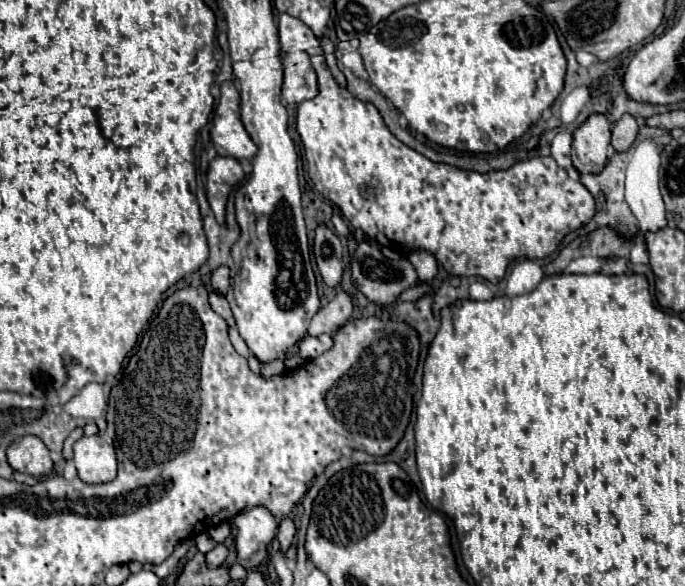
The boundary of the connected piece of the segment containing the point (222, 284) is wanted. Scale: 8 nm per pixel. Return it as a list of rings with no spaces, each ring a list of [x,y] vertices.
[[[226,265],[218,267],[214,273],[212,273],[212,287],[216,293],[220,295],[226,295],[228,287],[230,287],[230,269]]]

